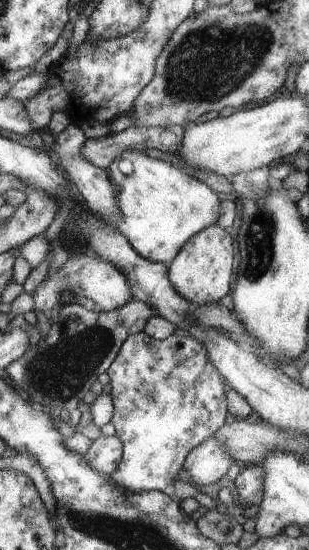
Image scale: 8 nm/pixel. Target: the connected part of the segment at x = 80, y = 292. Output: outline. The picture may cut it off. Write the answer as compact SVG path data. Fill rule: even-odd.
M84 251L74 258L69 257L58 271L55 271L53 275L47 277L38 285L33 295L33 311L41 311L48 316L59 304L60 297L67 290L74 293L75 303L94 312L112 312L133 300L132 289L126 275L111 262L103 261L97 255L88 251Z

